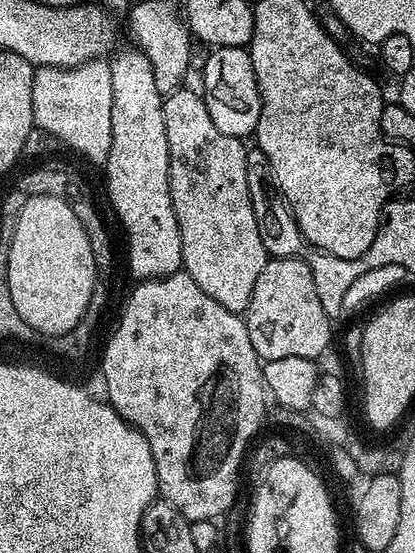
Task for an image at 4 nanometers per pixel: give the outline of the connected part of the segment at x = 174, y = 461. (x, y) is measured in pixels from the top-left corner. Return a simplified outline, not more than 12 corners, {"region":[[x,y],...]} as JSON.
{"region":[[142,279],[102,353],[161,496],[220,518],[268,394],[245,320]]}

